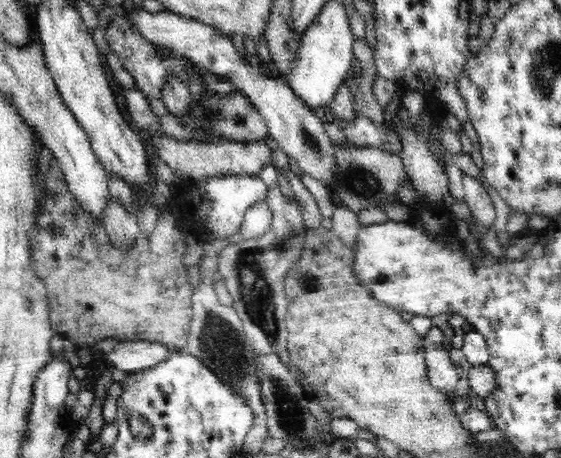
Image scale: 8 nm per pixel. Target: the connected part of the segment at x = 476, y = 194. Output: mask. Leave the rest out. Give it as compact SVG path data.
M463 175L464 202L468 205L472 216L483 226L489 228L495 220L495 207L491 197L476 179Z

